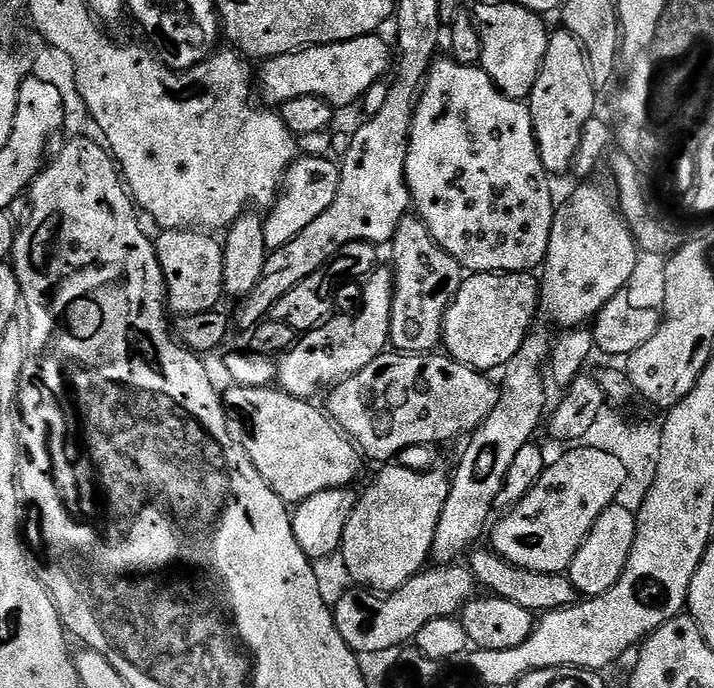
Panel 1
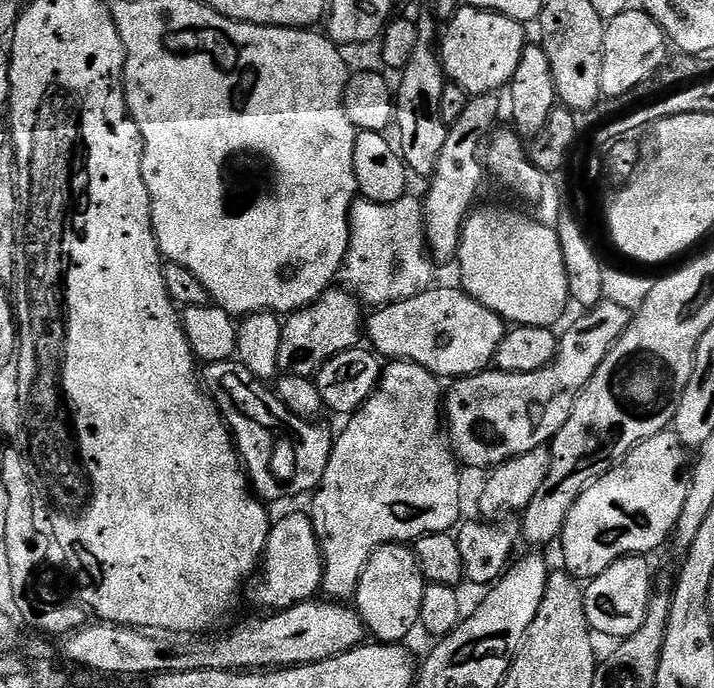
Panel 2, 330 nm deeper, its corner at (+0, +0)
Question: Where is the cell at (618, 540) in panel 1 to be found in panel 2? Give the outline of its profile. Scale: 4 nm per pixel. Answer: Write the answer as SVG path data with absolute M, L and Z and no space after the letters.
M624 556L602 570L583 589L584 609L593 633L616 636L617 641L632 636L642 626L648 613L648 603L654 591L654 575L644 556Z

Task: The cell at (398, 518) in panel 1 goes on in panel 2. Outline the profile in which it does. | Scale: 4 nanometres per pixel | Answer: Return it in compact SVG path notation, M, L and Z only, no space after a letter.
M383 544L366 562L356 587L354 607L364 619L364 627L377 641L394 644L407 641L412 627L420 623L422 594L426 581L416 562L415 551L403 544Z

